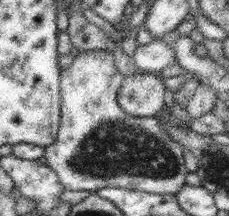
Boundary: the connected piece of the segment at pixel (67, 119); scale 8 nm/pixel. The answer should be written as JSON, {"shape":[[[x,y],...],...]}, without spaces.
{"shape":[[[80,50],[71,65],[60,68],[60,125],[56,139],[44,148],[42,162],[51,169],[64,190],[95,192],[102,188],[120,188],[139,192],[179,192],[188,171],[184,167],[181,147],[162,131],[155,117],[132,117],[117,104],[117,93],[125,76],[114,66],[113,56],[104,50]]]}

